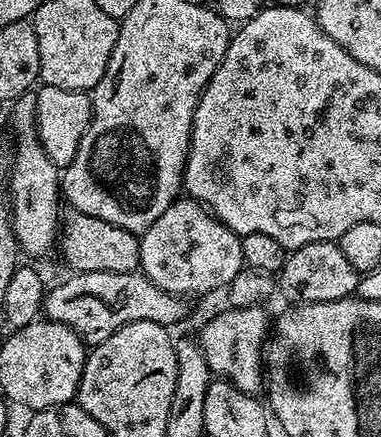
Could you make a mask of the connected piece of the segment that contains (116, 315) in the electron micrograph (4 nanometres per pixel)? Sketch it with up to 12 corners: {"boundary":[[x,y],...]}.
{"boundary":[[139,271],[68,274],[43,315],[84,343],[133,321],[174,328],[186,298]]}

